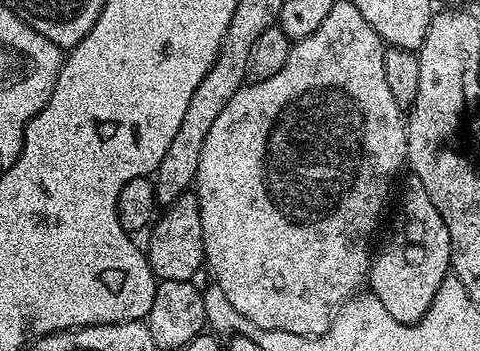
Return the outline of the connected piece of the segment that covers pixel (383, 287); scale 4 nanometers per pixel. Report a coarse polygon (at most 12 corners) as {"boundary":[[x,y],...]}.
{"boundary":[[415,177],[368,289],[412,326],[451,270],[451,232]]}

